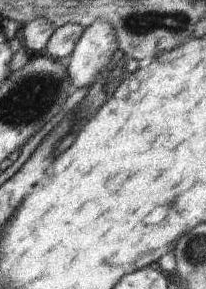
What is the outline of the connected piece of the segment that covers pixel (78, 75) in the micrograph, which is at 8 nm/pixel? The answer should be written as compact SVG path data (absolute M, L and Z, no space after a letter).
M94 21L84 28L74 51L63 62L74 89L93 85L105 75L116 49L119 48L116 31L108 21Z

